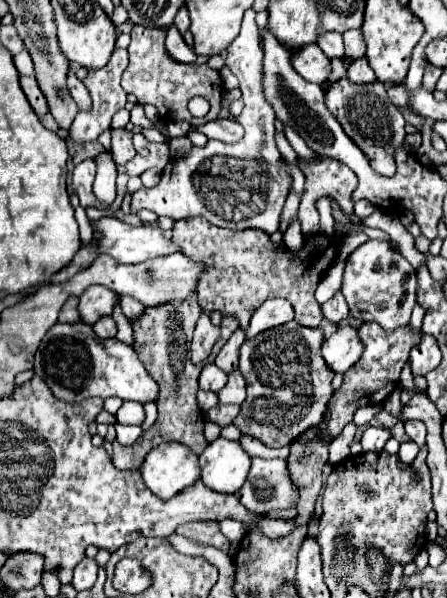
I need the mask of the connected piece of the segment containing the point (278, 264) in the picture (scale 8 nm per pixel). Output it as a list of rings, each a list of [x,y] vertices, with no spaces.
[[[185,218],[175,220],[173,228],[173,242],[193,260],[207,262],[207,272],[201,276],[197,300],[205,314],[197,322],[195,336],[191,342],[191,360],[203,362],[211,348],[220,337],[220,327],[211,324],[209,312],[219,310],[225,316],[235,316],[243,330],[249,326],[249,320],[257,306],[261,306],[269,298],[285,298],[295,308],[295,320],[301,326],[319,326],[323,320],[323,312],[319,302],[315,300],[315,288],[319,284],[319,276],[327,272],[327,268],[335,260],[335,246],[339,244],[339,238],[345,234],[343,228],[337,224],[335,236],[317,234],[309,240],[305,240],[303,250],[289,252],[289,250],[277,250],[277,244],[269,240],[267,232],[261,232],[259,228],[247,228],[247,230],[231,230],[231,228],[219,228],[207,224],[205,218]]]

